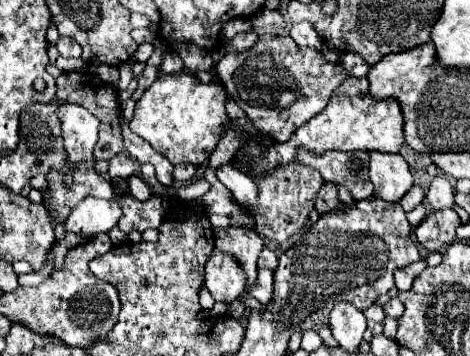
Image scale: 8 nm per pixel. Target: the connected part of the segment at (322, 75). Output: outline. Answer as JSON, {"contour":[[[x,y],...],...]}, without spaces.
{"contour":[[[264,35],[248,51],[226,53],[216,73],[224,81],[228,95],[246,111],[250,121],[278,143],[288,141],[298,127],[320,113],[328,105],[332,91],[350,77],[340,63],[326,61],[318,49],[296,45],[290,35]]]}

